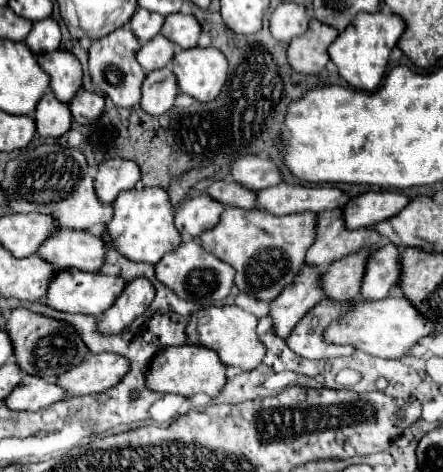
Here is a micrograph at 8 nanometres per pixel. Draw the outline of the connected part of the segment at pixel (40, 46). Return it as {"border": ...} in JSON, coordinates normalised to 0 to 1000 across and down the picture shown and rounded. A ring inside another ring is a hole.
{"border":[[[120,38],[74,47],[74,59],[70,59],[56,93],[70,102],[74,114],[102,114],[102,110],[129,106],[138,93],[133,51]]]}

